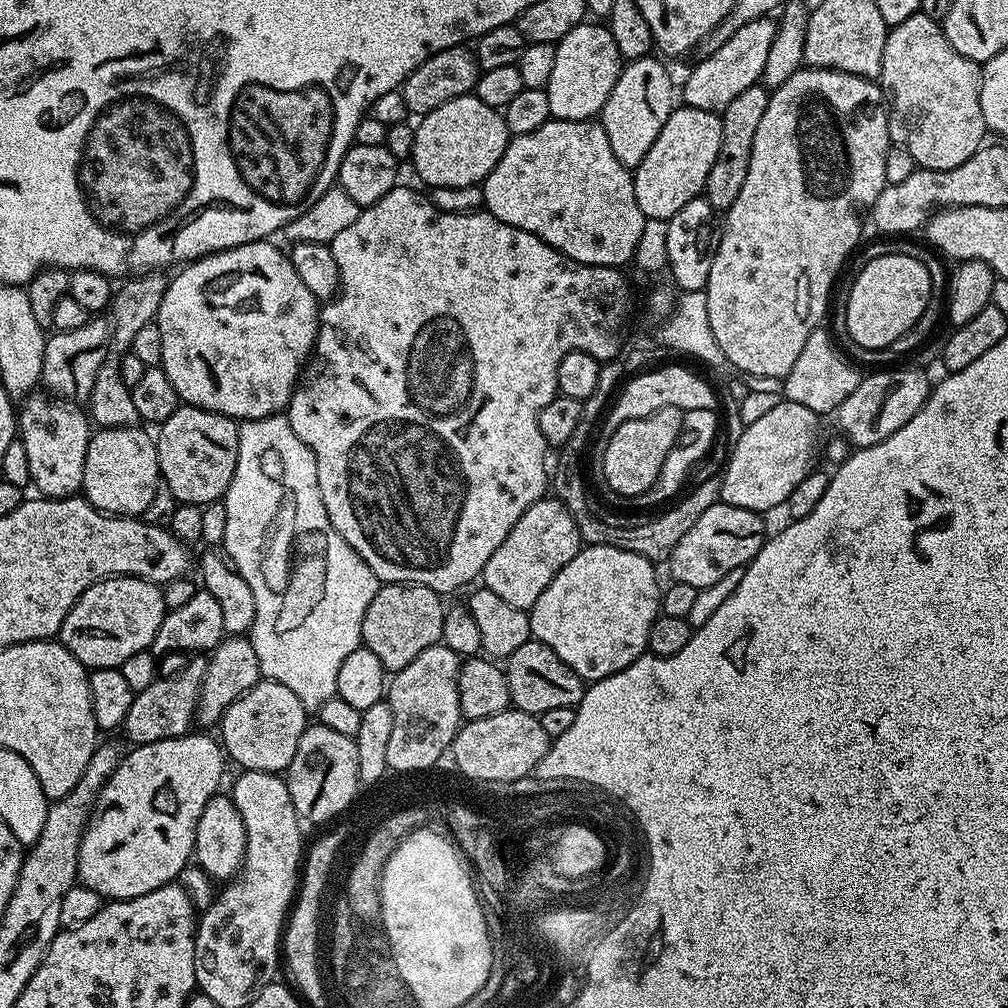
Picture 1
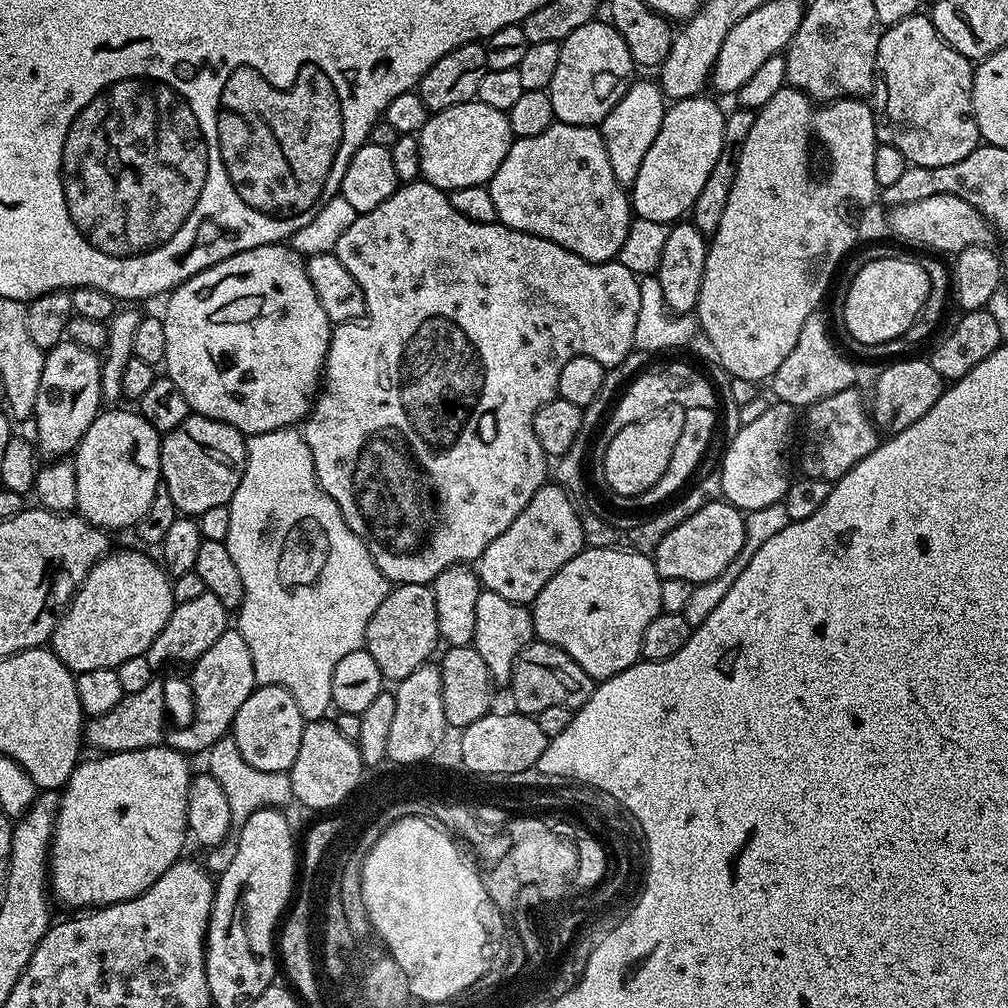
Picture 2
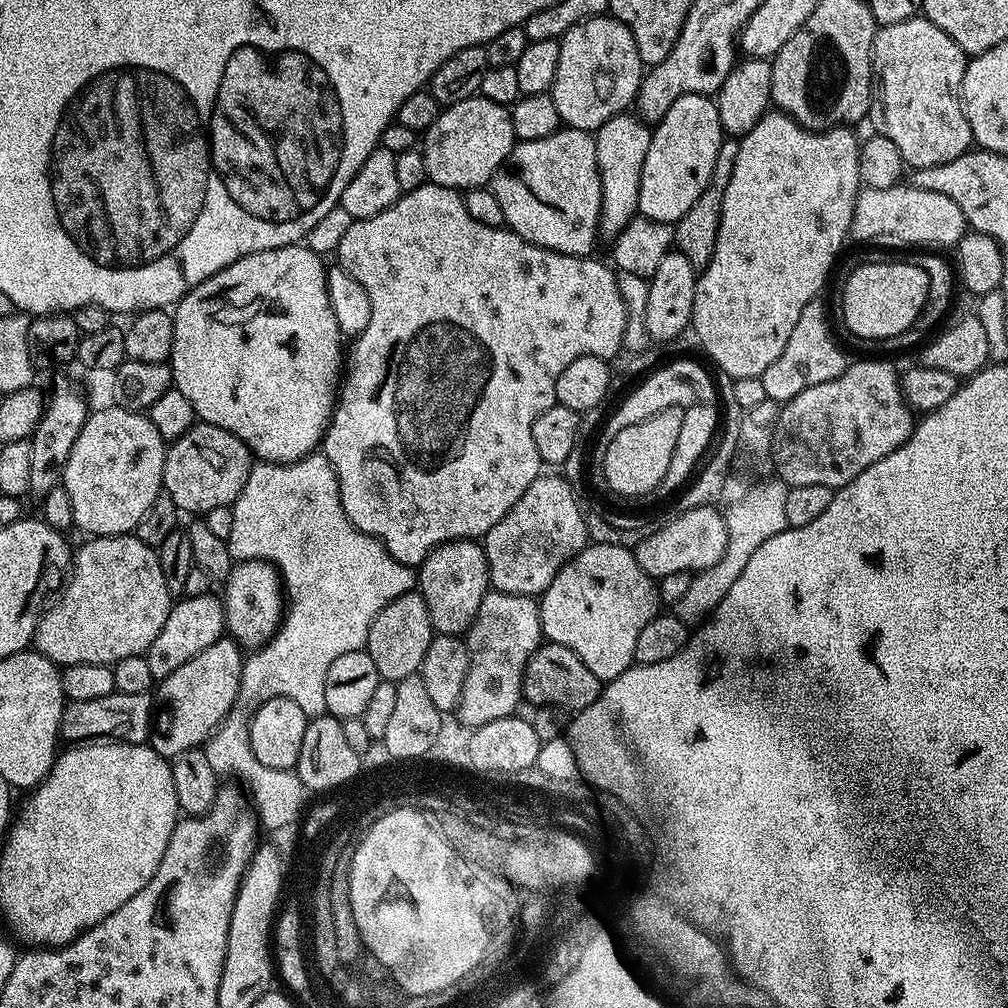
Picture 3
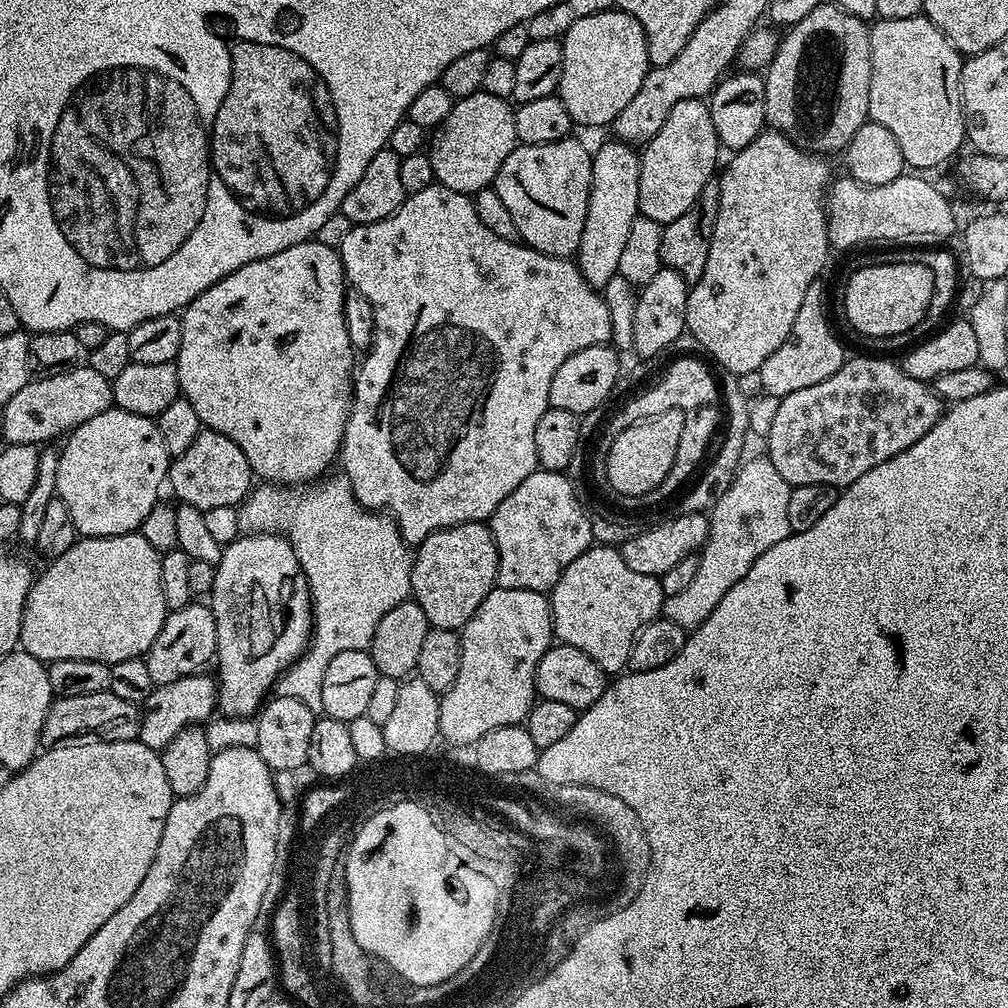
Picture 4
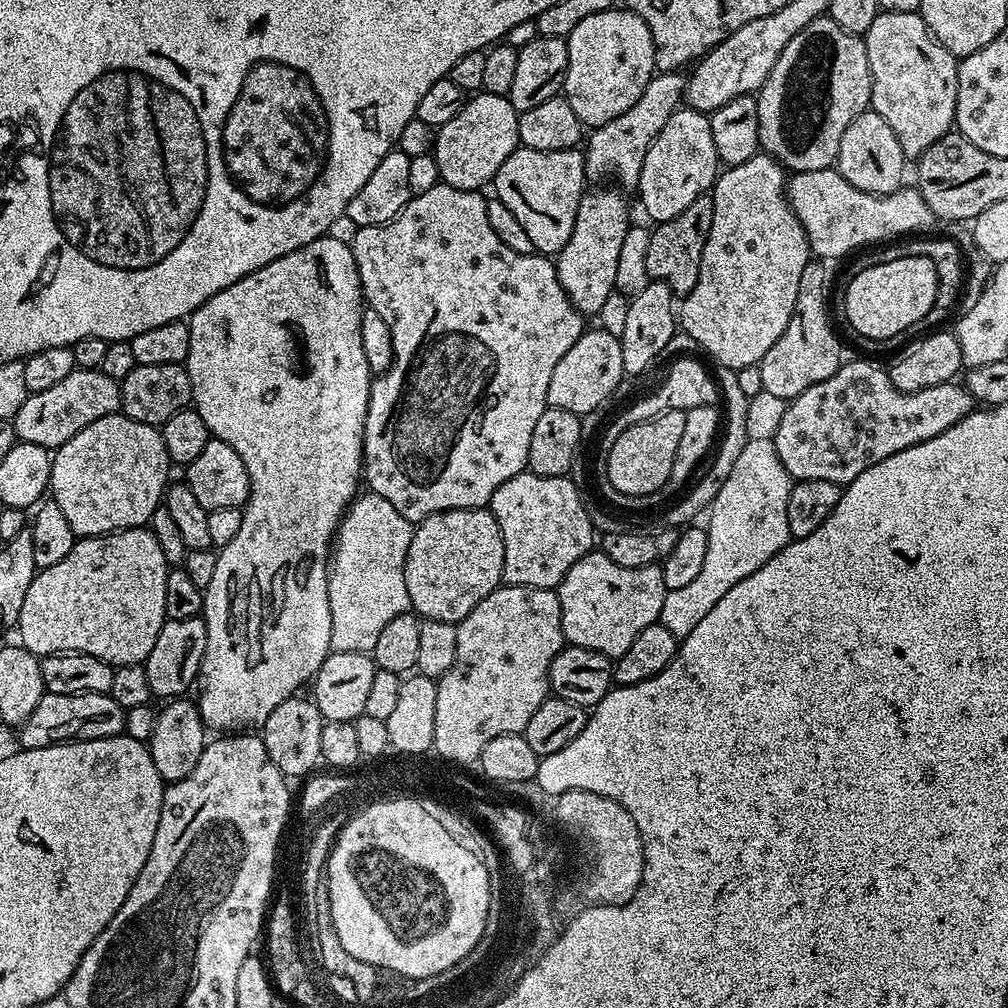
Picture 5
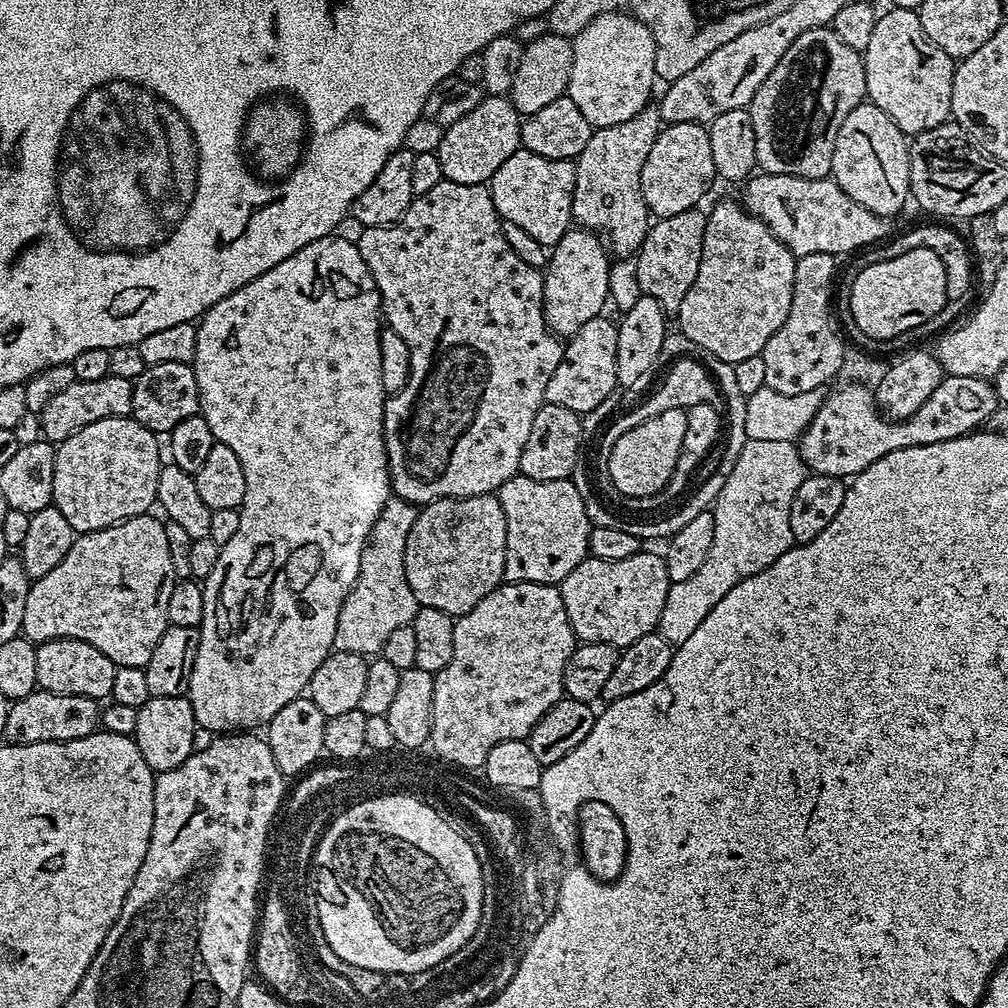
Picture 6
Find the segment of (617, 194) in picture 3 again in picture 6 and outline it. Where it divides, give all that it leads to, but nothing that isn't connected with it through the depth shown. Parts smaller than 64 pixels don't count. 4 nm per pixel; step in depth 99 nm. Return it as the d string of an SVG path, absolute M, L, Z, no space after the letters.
M573 226L558 243L551 245L548 262L544 265L544 317L548 323L548 329L561 338L573 336L578 330L582 330L585 322L590 318L601 315L609 303L608 287L610 286L610 252L605 241L587 228Z

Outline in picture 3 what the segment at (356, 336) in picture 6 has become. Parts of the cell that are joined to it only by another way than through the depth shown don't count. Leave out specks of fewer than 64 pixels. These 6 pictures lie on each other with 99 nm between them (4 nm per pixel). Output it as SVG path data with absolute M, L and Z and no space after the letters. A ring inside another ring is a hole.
M303 243L246 254L246 258L238 258L218 274L206 278L206 282L190 290L174 308L174 346L170 357L173 385L182 390L183 396L190 401L190 406L194 406L197 421L230 430L230 434L244 443L253 457L264 462L289 464L317 451L318 445L323 441L324 431L328 428L328 421L332 419L332 410L336 407L346 348L345 345L344 348L340 345L342 337L338 322L334 319L334 310L330 310L330 294L326 290L328 268L320 260L323 260L321 253L310 250ZM242 560L223 581L224 622L226 632L244 650L264 647L282 623L286 611L286 596L276 565L265 560Z

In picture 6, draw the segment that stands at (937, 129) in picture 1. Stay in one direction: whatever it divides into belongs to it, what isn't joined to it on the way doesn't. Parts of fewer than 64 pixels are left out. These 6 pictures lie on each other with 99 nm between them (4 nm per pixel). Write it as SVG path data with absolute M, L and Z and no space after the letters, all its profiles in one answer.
M895 6L889 8L889 12L881 11L877 15L874 35L870 37L870 46L866 46L866 50L862 53L864 57L864 69L866 70L866 96L871 104L878 106L878 110L882 110L891 118L894 126L898 126L898 130L904 133L905 137L911 138L917 136L922 130L934 130L934 126L949 123L952 115L952 87L954 86L956 64L952 57L946 54L946 50L938 50L938 46L934 46L934 42L930 42L930 38L926 38L926 30L922 30L919 11L911 12L910 10L902 10Z

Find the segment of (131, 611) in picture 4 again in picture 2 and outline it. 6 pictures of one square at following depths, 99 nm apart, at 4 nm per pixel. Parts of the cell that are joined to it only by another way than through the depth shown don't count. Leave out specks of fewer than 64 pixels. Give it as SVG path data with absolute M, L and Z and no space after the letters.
M111 551L80 584L50 641L52 651L72 673L117 668L126 658L147 653L176 607L172 580L144 552Z

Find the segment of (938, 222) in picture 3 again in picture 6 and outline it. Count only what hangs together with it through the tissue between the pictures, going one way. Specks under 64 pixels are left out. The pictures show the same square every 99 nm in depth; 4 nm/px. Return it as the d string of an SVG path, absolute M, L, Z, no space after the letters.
M756 174L743 185L742 203L753 216L767 226L797 258L806 254L830 254L837 258L847 257L857 250L876 246L889 235L889 221L885 217L866 210L866 206L858 206L842 186L838 186L831 178L798 178L786 174Z

